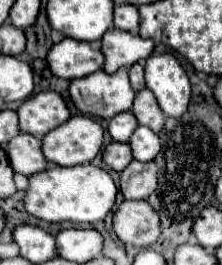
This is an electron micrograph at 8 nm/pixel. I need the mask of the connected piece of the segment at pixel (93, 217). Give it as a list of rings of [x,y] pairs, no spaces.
[[[92,163],[74,165],[74,167],[58,167],[50,165],[46,171],[32,175],[30,185],[24,193],[24,207],[30,215],[44,219],[48,223],[96,223],[104,221],[104,217],[112,211],[116,203],[116,185],[106,169],[94,167]]]

